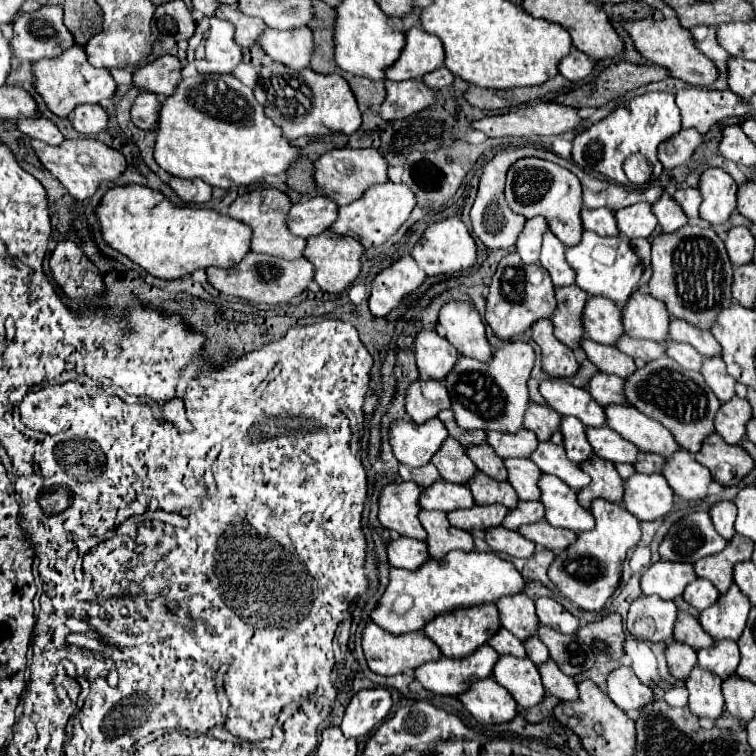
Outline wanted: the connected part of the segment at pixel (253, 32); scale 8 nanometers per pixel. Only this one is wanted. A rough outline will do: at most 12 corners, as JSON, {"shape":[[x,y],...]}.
{"shape":[[219,5],[215,17],[235,25],[241,49],[257,43],[265,23],[243,15],[237,7]]}

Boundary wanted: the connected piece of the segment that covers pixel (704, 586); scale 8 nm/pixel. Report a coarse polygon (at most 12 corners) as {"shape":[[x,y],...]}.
{"shape":[[695,579],[683,599],[697,611],[711,607],[719,591],[709,579]]}

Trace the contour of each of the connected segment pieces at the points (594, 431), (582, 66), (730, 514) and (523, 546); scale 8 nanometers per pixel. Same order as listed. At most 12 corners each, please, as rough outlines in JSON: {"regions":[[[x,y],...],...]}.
{"regions":[[[587,427],[593,453],[611,463],[633,463],[639,449],[609,427]],[[571,49],[557,69],[569,81],[591,73],[593,61]],[[721,499],[709,509],[717,533],[731,541],[735,503]],[[501,525],[485,531],[495,553],[531,557],[535,543]]]}

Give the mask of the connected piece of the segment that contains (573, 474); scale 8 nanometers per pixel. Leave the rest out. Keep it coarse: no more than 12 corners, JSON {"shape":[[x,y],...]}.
{"shape":[[539,443],[529,457],[543,473],[571,489],[589,485],[589,475],[571,463],[561,445]]}

